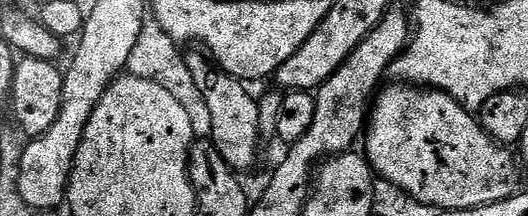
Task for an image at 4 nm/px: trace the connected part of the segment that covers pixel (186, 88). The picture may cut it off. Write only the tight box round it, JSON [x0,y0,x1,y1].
[126,19,212,139]

